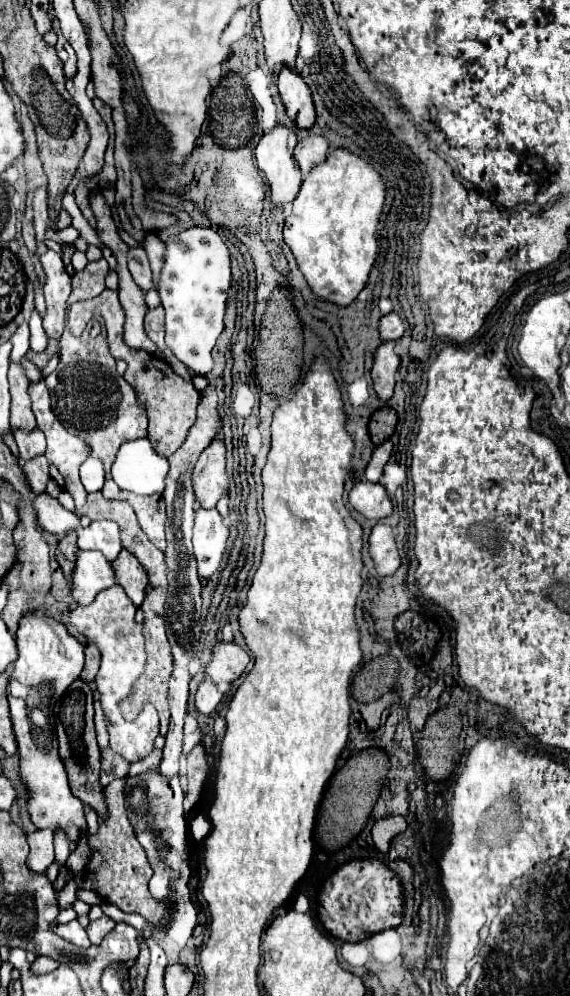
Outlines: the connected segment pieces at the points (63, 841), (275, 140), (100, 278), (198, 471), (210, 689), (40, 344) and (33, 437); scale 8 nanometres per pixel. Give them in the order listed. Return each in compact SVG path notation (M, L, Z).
M58 831L56 837L54 837L54 853L56 853L56 863L58 865L64 865L64 861L70 855L70 843L68 843L68 839L62 831Z
M276 125L256 145L256 165L268 179L272 207L292 203L300 191L302 171L294 161L294 147L296 135L282 125Z
M106 259L88 263L86 269L76 271L72 277L72 293L70 293L68 303L80 301L80 299L92 299L92 297L100 295L106 289L106 285L104 285L106 273L108 273Z
M212 441L204 453L200 455L194 471L192 471L192 483L196 501L200 507L214 507L222 493L228 493L228 475L226 475L226 449L224 443Z
M210 679L202 681L198 691L196 691L196 709L198 709L198 713L202 713L202 715L214 713L216 705L220 701L222 701L222 693L218 691L218 687Z
M36 307L32 309L28 325L30 325L30 349L34 353L42 353L46 349L46 345L48 345L48 337L46 337L46 333L42 329L42 317L36 311Z
M34 429L32 433L14 431L14 439L16 439L18 455L20 455L22 461L42 455L44 449L46 449L46 439L44 439L44 433L40 429Z

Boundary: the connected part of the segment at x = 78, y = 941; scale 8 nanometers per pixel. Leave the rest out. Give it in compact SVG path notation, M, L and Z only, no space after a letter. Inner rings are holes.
M76 919L70 921L70 923L64 923L64 925L58 923L58 925L54 927L54 933L60 935L60 937L64 937L66 941L78 945L78 947L90 947L88 933L86 933L84 927L80 927L80 923L78 923Z

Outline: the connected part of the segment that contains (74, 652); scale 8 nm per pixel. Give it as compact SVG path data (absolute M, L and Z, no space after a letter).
M42 611L26 615L22 619L20 629L16 633L16 645L18 645L18 659L12 663L14 665L12 679L28 687L50 685L54 695L62 695L70 687L70 683L78 679L84 667L82 645L72 635L68 635L62 623L56 623L52 617L46 617Z

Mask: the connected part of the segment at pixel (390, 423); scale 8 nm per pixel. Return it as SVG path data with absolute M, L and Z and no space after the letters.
M390 407L376 409L368 423L368 431L370 431L374 445L380 445L382 441L386 441L394 433L396 423L398 423L398 415L394 409L390 409Z

